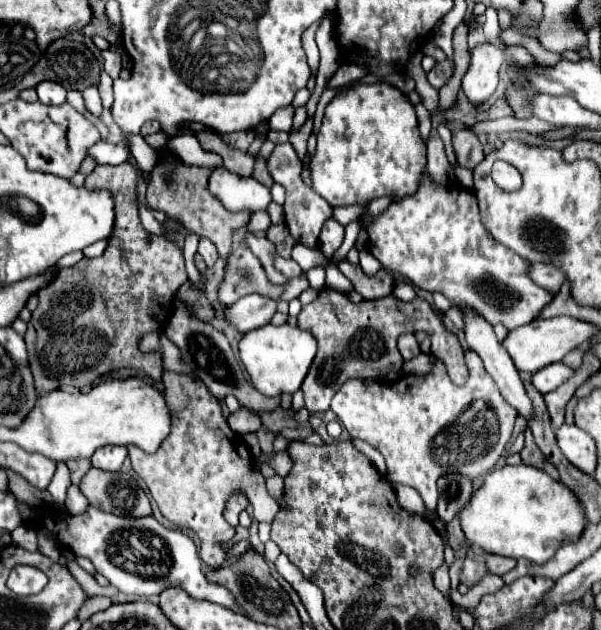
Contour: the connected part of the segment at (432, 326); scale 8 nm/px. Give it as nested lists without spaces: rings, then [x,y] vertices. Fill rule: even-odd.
[[[323,289],[319,299],[305,305],[301,309],[299,327],[315,333],[319,351],[307,373],[301,389],[305,393],[305,409],[309,413],[327,411],[337,389],[349,379],[367,379],[373,375],[383,375],[389,371],[401,371],[403,357],[397,351],[397,339],[405,333],[425,333],[431,337],[433,355],[441,359],[447,367],[447,373],[455,385],[463,385],[467,381],[467,367],[463,361],[463,347],[455,333],[451,333],[441,317],[433,311],[433,307],[425,299],[413,299],[409,303],[389,295],[379,299],[365,299],[361,303],[353,303],[345,293]],[[365,367],[375,369],[379,373],[365,373]]]

